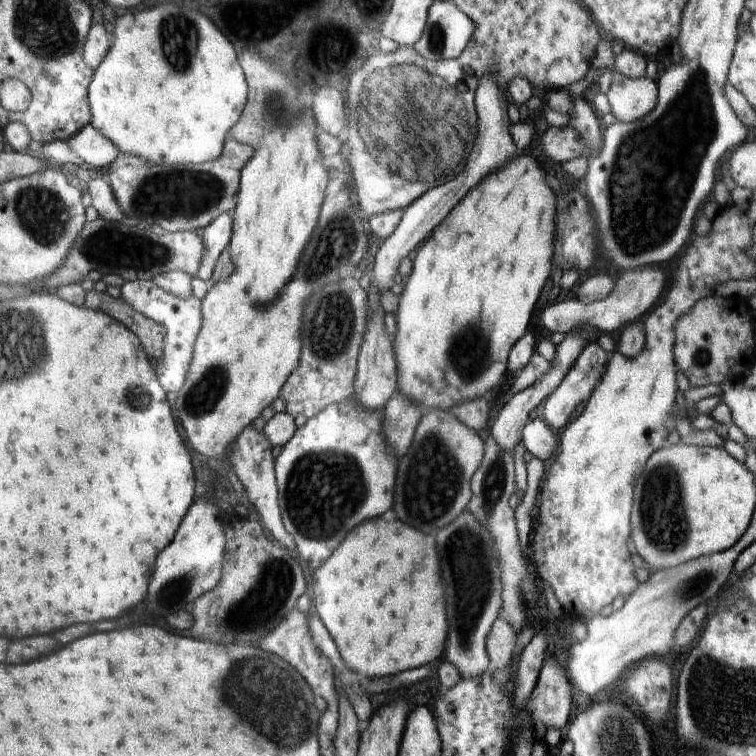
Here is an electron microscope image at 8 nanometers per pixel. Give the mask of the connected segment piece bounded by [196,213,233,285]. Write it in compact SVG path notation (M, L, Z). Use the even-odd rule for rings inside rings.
M222 213L217 216L206 228L202 240L206 246L205 256L199 266L196 276L210 285L213 275L213 266L220 253L229 246L232 238L233 218L231 213Z

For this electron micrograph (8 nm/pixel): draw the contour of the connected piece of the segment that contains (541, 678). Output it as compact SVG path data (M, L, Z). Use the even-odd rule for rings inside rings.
M552 656L544 661L542 668L539 670L539 675L530 695L528 708L530 716L533 720L534 728L536 724L544 724L545 730L554 728L558 732L566 734L569 728L570 712L572 712L572 685L565 675L565 670L560 670L556 663L556 656Z

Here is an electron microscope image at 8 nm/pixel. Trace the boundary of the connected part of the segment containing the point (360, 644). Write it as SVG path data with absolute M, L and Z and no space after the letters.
M370 518L350 530L344 542L312 572L313 612L329 630L344 664L356 674L362 674L363 681L392 676L444 658L448 632L446 586L442 582L436 546L434 540L428 544L422 532L414 530L412 534L408 530L414 528L400 520L386 522L382 518Z

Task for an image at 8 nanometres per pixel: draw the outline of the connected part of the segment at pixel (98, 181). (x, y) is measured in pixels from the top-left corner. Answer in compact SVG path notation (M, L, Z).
M109 166L101 168L101 174L88 183L88 192L92 196L92 206L99 216L111 221L125 222L124 214L120 210L118 201L113 195L110 184Z

